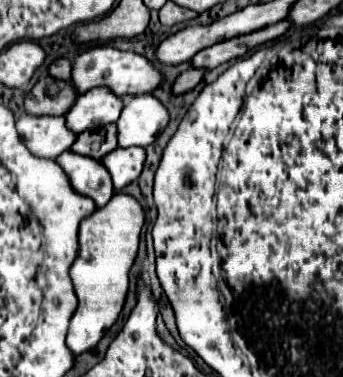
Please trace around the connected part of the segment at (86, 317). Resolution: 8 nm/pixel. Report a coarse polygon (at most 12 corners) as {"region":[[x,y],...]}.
{"region":[[128,194],[80,222],[66,346],[116,322],[144,224]]}

